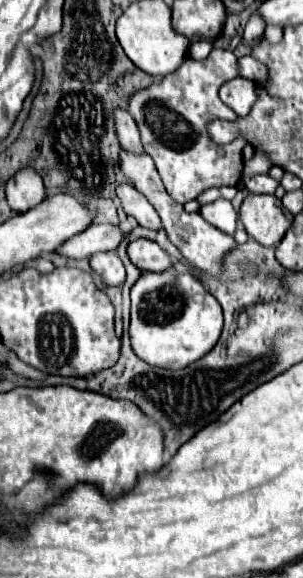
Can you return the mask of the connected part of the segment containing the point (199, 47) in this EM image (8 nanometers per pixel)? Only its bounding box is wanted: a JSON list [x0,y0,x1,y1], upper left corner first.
[189,41,213,59]

